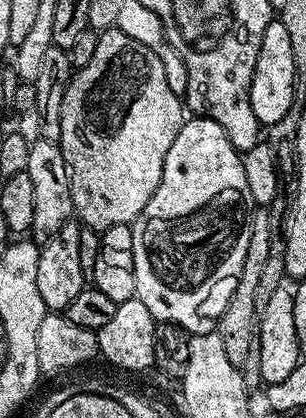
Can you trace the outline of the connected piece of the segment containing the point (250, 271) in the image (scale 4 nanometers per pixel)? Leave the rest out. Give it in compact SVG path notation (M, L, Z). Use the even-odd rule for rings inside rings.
M266 207L255 208L252 215L252 235L248 235L248 255L244 255L244 267L238 276L236 291L232 291L228 307L224 307L216 322L216 332L224 343L228 360L239 367L248 359L248 351L256 348L256 330L260 316L256 311L256 283L260 283L264 263L268 260L268 250L272 248L272 231L276 227L275 222L270 222L270 212Z

